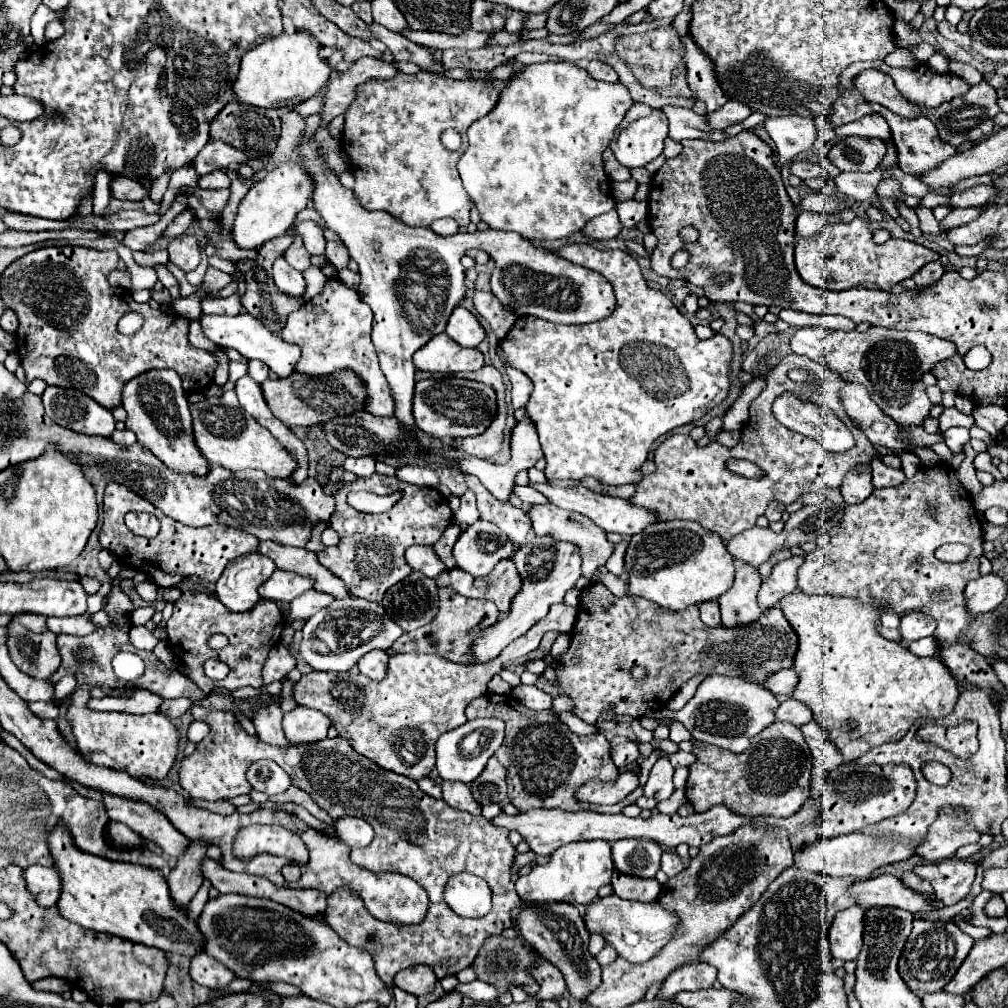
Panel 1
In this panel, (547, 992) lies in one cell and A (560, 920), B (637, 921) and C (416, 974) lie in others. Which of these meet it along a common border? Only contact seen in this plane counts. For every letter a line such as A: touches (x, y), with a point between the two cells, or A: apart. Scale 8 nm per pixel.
A: touches (555, 967)
B: apart
C: apart

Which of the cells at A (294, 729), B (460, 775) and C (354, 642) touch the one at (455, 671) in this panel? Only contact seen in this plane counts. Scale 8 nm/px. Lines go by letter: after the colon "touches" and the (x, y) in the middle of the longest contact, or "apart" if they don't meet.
A: touches (317, 711)
B: touches (439, 736)
C: touches (334, 671)

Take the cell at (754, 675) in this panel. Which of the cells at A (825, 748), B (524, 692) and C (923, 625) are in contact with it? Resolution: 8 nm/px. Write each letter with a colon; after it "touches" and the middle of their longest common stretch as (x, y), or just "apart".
A: apart
B: touches (544, 690)
C: apart

